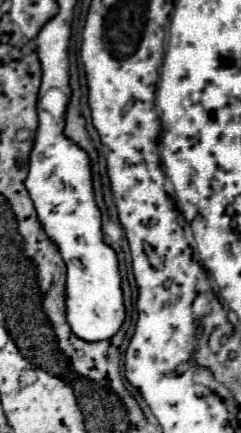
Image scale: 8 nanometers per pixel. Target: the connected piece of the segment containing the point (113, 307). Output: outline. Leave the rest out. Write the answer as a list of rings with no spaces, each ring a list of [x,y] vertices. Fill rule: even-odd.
[[[39,111],[39,125],[35,135],[35,145],[29,155],[29,177],[25,187],[35,203],[39,221],[49,235],[49,239],[59,247],[65,265],[67,265],[67,321],[73,333],[85,341],[101,341],[111,339],[125,321],[125,305],[123,305],[123,289],[121,275],[115,251],[103,241],[101,235],[101,211],[95,203],[93,179],[91,179],[91,159],[87,151],[83,151],[77,143],[63,135],[63,125],[57,123],[51,113]]]

